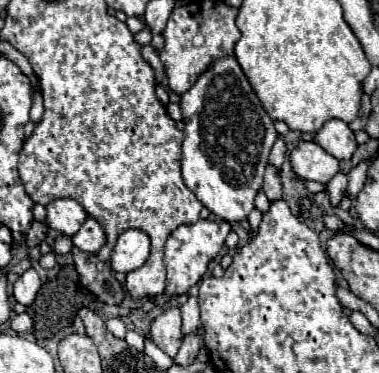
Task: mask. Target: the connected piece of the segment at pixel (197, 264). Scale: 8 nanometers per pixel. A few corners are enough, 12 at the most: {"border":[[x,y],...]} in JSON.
{"border":[[197,220],[165,244],[163,308],[187,294],[219,254],[229,222]]}

